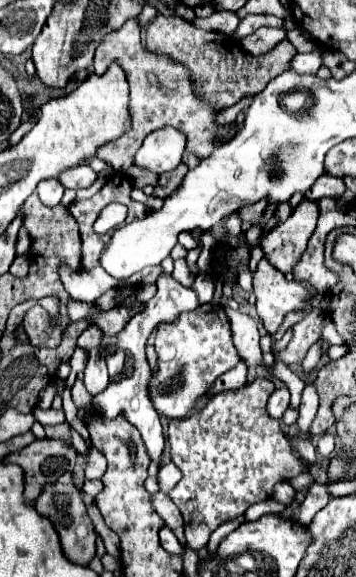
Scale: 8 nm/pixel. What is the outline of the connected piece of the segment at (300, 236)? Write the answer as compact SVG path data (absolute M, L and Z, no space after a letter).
M304 199L284 223L280 223L262 239L260 245L264 251L264 259L270 259L270 263L274 263L278 271L290 275L292 267L298 263L302 251L306 249L310 235L314 233L316 219L316 201Z

